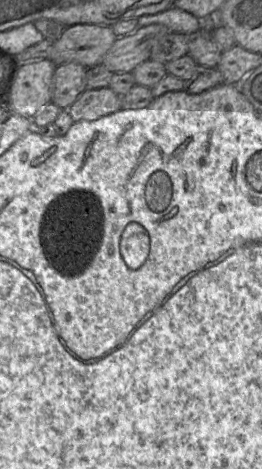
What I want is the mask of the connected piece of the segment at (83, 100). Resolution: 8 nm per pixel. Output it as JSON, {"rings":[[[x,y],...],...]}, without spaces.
{"rings":[[[111,88],[86,89],[68,108],[74,122],[93,121],[122,109],[122,97]]]}

